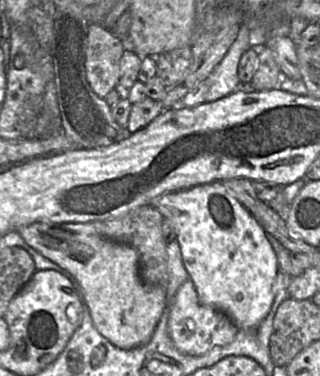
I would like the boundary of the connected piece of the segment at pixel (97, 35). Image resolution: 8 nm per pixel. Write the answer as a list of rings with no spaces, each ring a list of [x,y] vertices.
[[[102,23],[89,25],[85,51],[86,77],[100,98],[105,98],[118,86],[119,63],[123,51],[123,42],[111,29]]]

